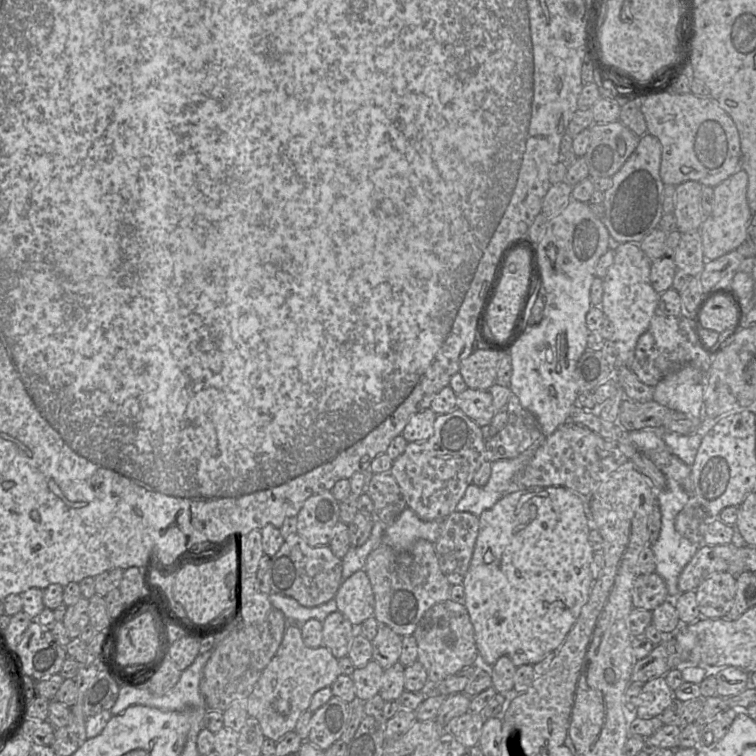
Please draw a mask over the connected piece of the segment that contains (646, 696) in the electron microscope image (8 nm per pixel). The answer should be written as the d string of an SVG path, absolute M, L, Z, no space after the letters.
M664 676L652 679L644 684L638 696L638 706L633 711L637 717L659 717L674 702L672 690Z

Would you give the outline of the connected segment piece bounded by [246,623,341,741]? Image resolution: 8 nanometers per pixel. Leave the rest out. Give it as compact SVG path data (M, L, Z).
M289 624L277 653L246 698L249 717L259 722L265 738L278 741L288 732L294 731L299 717L308 710L313 695L323 688L331 687L341 675L338 661L324 646L306 646L301 625Z

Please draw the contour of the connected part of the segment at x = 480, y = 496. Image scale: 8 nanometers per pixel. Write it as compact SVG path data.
M536 441L519 456L491 462L491 475L484 486L471 484L456 506L457 512L469 512L480 516L494 506L514 487L514 476L532 458L542 441Z

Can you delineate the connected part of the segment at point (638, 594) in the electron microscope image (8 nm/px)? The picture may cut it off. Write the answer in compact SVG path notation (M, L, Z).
M657 574L639 575L631 590L632 605L635 609L653 611L669 600L664 580Z

